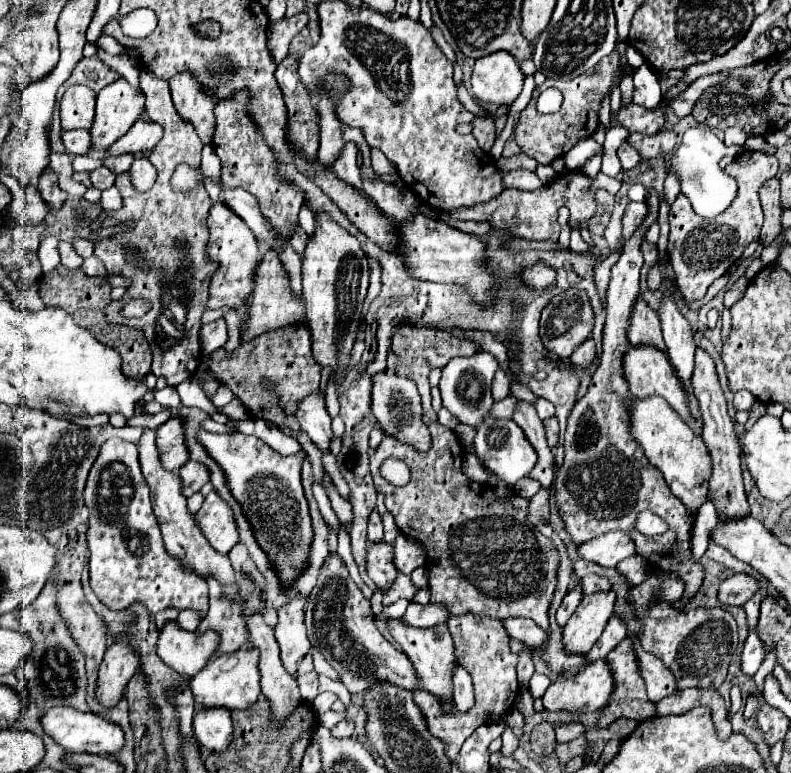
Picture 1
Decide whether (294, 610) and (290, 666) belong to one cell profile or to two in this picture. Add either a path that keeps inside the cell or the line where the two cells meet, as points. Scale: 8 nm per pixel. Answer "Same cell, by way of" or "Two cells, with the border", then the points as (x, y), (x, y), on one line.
Same cell, by way of (291, 658)

